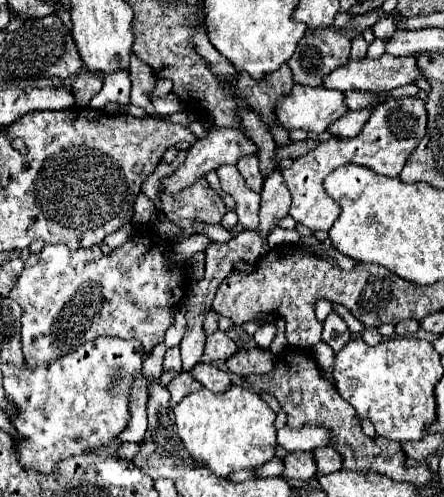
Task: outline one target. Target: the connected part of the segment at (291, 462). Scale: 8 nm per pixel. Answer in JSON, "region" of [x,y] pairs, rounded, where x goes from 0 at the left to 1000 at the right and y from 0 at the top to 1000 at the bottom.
{"region":[[[667,907],[640,920],[640,960],[694,968],[712,956],[712,932],[703,928],[703,907]]]}

